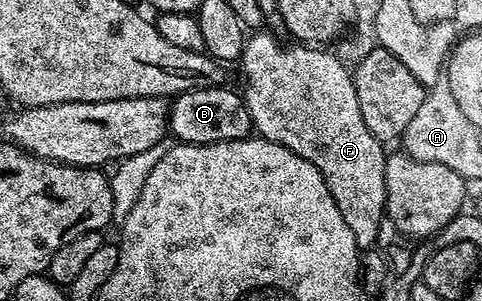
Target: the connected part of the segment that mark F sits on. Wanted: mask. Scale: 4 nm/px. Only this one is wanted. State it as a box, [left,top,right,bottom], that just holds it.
[240,33,388,248]

